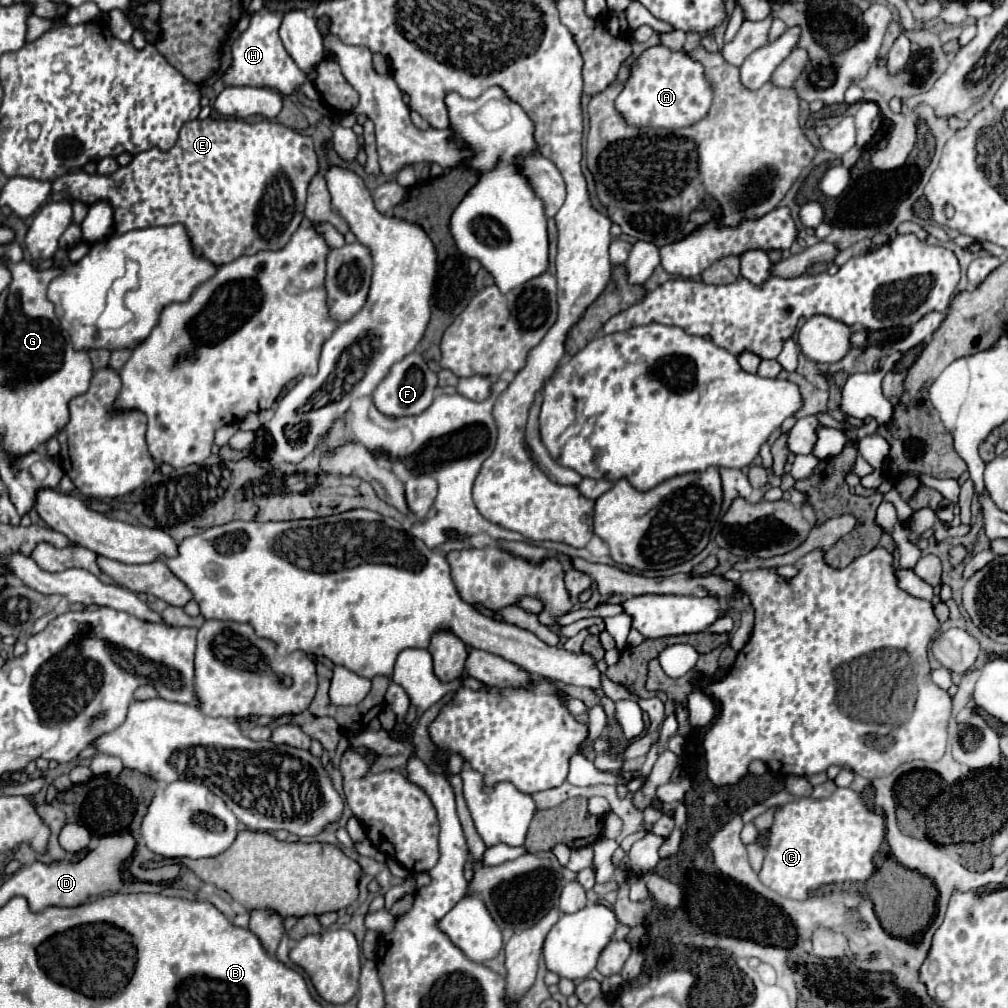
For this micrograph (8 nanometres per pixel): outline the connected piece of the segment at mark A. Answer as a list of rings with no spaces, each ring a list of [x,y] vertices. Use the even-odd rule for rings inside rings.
[[[656,44],[630,62],[630,74],[614,106],[628,126],[678,130],[702,120],[712,106],[712,96],[712,84],[698,60],[684,50],[670,50],[664,44]]]

